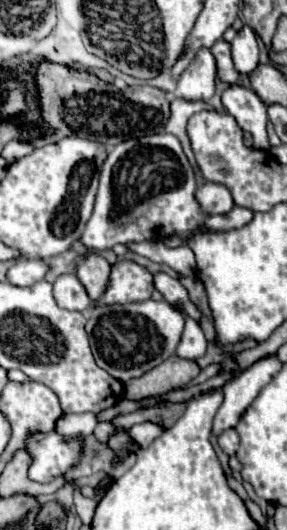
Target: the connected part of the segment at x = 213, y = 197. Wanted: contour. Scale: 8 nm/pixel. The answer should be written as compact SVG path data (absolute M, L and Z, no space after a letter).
M204 183L198 193L198 203L202 205L202 213L228 213L236 203L226 185L220 183Z

